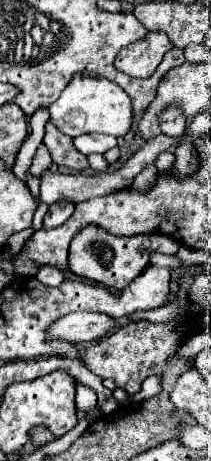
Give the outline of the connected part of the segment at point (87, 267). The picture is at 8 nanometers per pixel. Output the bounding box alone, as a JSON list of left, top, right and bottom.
[68,226,180,290]

